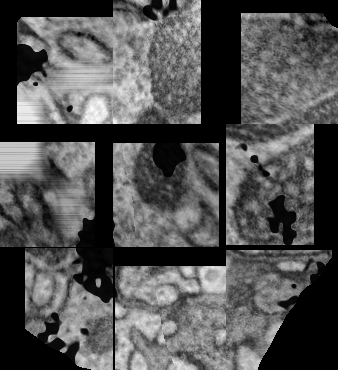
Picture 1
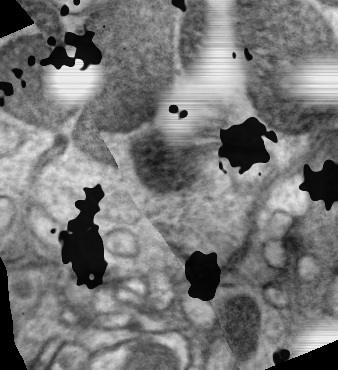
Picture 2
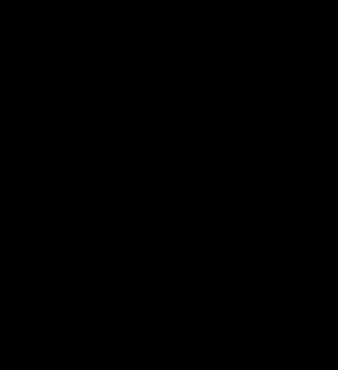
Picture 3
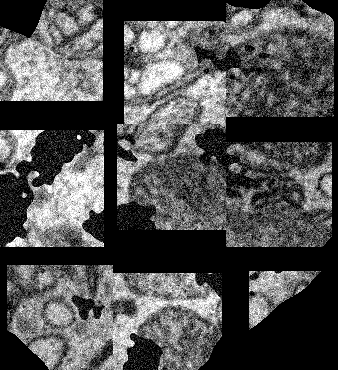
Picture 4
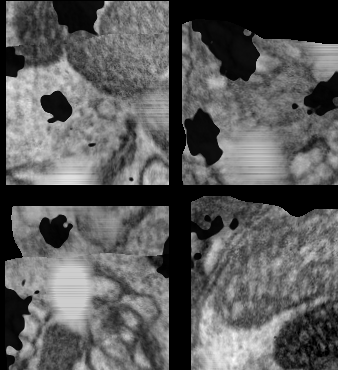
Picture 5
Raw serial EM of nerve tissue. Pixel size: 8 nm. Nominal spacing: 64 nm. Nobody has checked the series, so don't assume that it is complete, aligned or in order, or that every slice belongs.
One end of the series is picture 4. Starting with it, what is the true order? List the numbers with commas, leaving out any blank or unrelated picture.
4, 2, 1, 5

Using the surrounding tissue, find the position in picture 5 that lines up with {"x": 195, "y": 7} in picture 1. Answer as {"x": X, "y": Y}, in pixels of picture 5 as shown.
{"x": 162, "y": 78}

